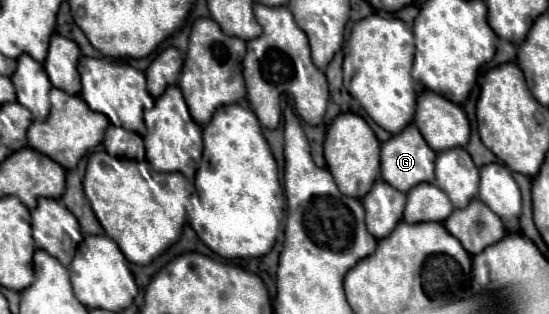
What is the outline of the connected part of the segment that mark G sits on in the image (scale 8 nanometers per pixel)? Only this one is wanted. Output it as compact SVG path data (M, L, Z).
M408 124L398 136L382 144L382 178L408 192L414 184L434 180L436 152L426 144L414 124Z

